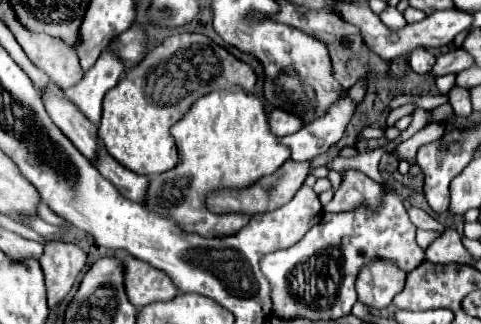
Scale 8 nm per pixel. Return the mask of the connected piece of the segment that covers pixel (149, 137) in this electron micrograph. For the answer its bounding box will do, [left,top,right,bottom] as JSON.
[99,34,257,176]

